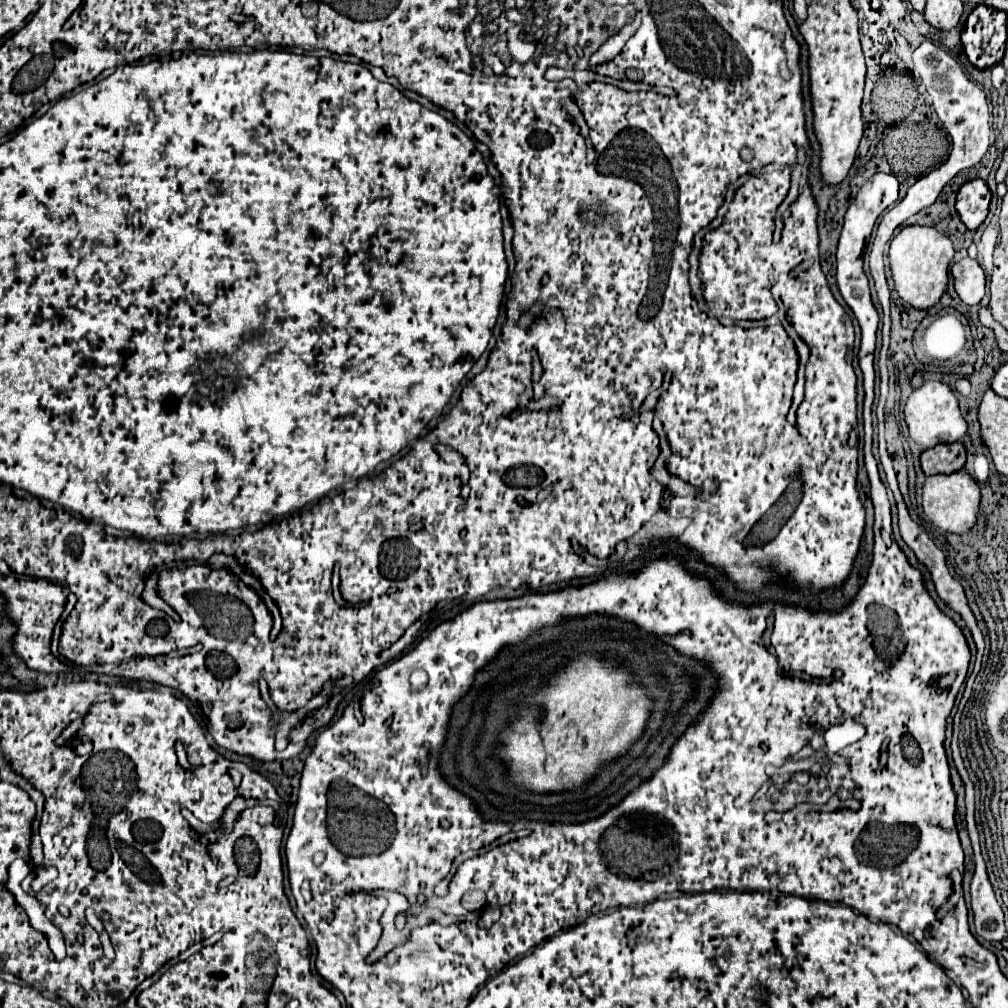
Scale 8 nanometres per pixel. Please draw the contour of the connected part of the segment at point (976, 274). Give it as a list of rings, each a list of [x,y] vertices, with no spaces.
[[[964,257],[950,267],[950,273],[954,277],[954,289],[958,297],[966,305],[978,305],[980,299],[984,297],[984,283],[986,283],[986,273],[978,265],[978,261]]]

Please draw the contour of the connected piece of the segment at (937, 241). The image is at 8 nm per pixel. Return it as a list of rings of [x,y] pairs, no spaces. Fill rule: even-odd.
[[[908,225],[892,239],[888,251],[890,273],[894,279],[894,289],[902,301],[914,309],[930,309],[940,301],[948,285],[948,265],[954,257],[952,241],[934,227]]]

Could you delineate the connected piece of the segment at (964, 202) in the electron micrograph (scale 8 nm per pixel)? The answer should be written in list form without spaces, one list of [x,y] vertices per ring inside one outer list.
[[[974,179],[960,187],[956,211],[962,219],[962,223],[970,231],[976,231],[984,223],[984,219],[988,215],[988,205],[990,205],[990,189],[988,189],[986,181]]]

